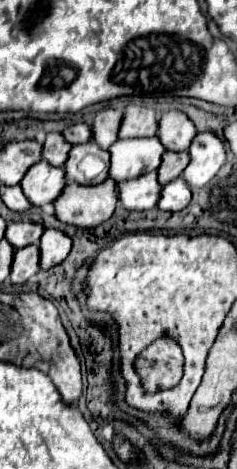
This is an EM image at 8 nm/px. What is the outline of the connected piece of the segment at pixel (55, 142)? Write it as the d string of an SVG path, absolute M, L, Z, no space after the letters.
M48 134L46 142L44 142L44 150L42 150L42 158L48 160L52 166L62 166L68 160L68 154L72 150L72 144L66 142L66 138L62 134Z

